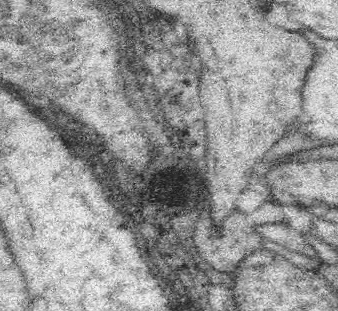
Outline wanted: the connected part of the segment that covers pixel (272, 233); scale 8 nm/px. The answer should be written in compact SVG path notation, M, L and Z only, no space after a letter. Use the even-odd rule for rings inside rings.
M264 223L264 225L258 225L255 232L261 239L274 241L297 255L307 255L314 259L317 257L316 251L304 241L302 234L296 232L289 224Z

